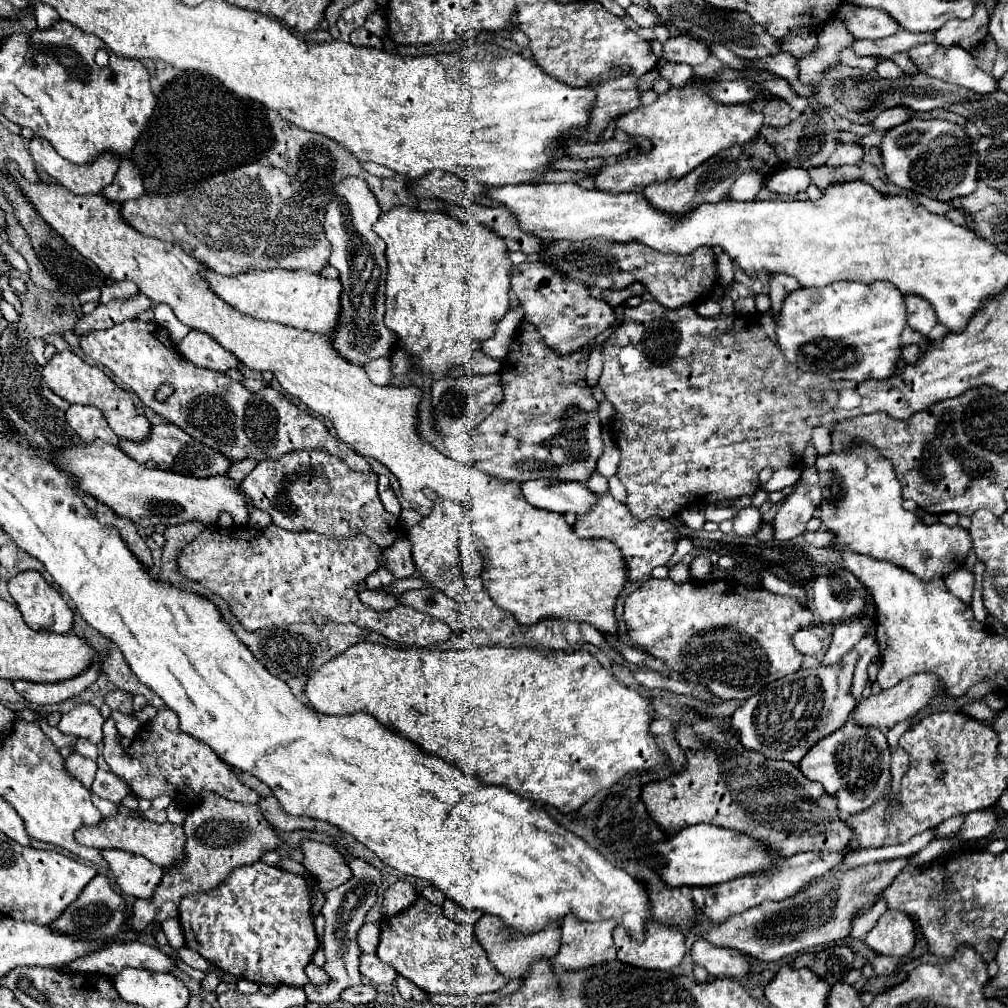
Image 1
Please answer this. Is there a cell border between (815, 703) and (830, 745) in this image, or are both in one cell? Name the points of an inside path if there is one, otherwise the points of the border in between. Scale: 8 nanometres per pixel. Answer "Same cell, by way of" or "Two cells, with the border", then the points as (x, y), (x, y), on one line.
Two cells, with the border (799, 765), (805, 754), (821, 738), (833, 734), (833, 732), (842, 728), (849, 720)

